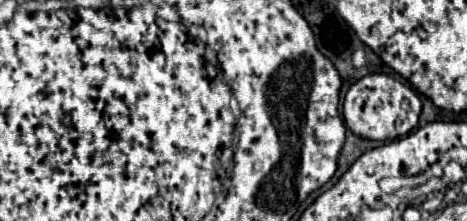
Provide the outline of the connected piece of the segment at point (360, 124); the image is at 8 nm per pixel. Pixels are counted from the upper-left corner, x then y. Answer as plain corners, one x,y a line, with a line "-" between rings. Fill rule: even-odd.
386,74
364,76
348,90
344,98
346,126
354,134
370,138
370,140
394,140
394,138
410,134
418,124
420,112
422,112
422,102
418,94
410,86

